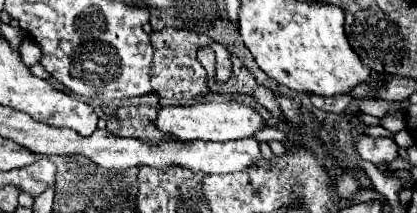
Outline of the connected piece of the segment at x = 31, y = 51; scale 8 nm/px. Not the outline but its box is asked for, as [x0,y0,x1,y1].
[19,41,41,67]

